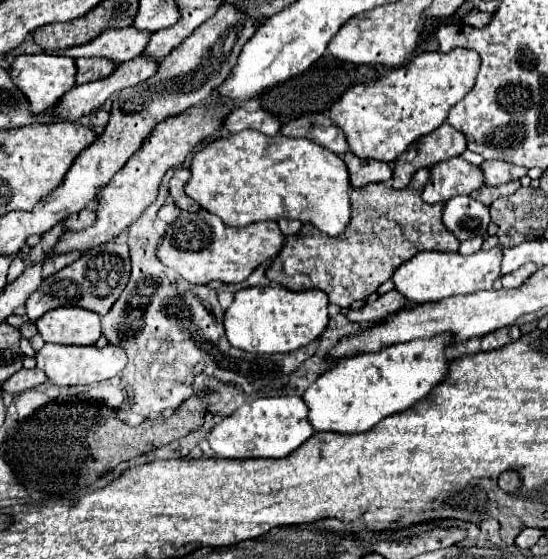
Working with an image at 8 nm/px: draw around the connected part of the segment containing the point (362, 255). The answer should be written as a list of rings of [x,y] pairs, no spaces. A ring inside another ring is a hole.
[[[429,168],[415,172],[407,188],[395,190],[385,184],[367,184],[353,188],[351,204],[353,218],[347,230],[339,236],[327,236],[313,224],[303,224],[299,234],[285,240],[285,246],[267,268],[267,278],[293,292],[319,288],[329,296],[329,304],[347,308],[353,302],[365,300],[373,294],[393,272],[423,250],[457,252],[459,240],[443,224],[445,204],[423,202],[423,186],[431,178]]]

